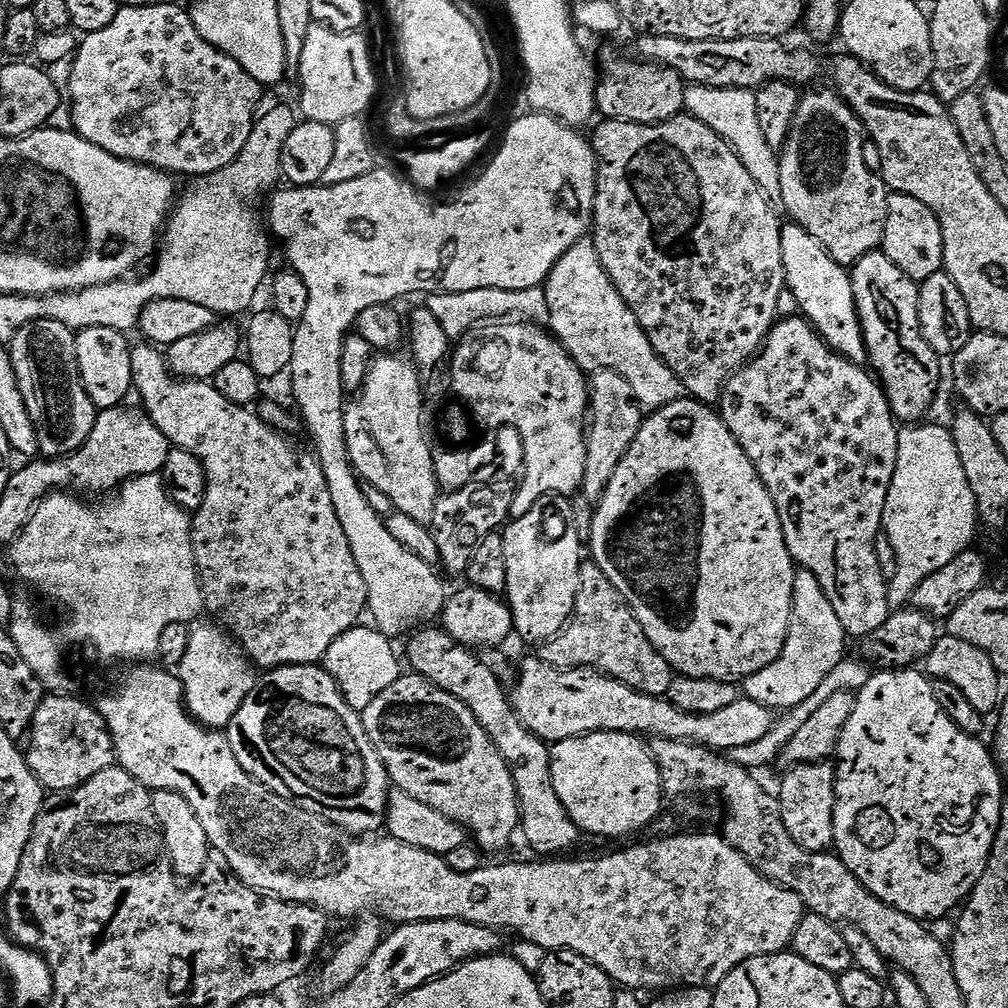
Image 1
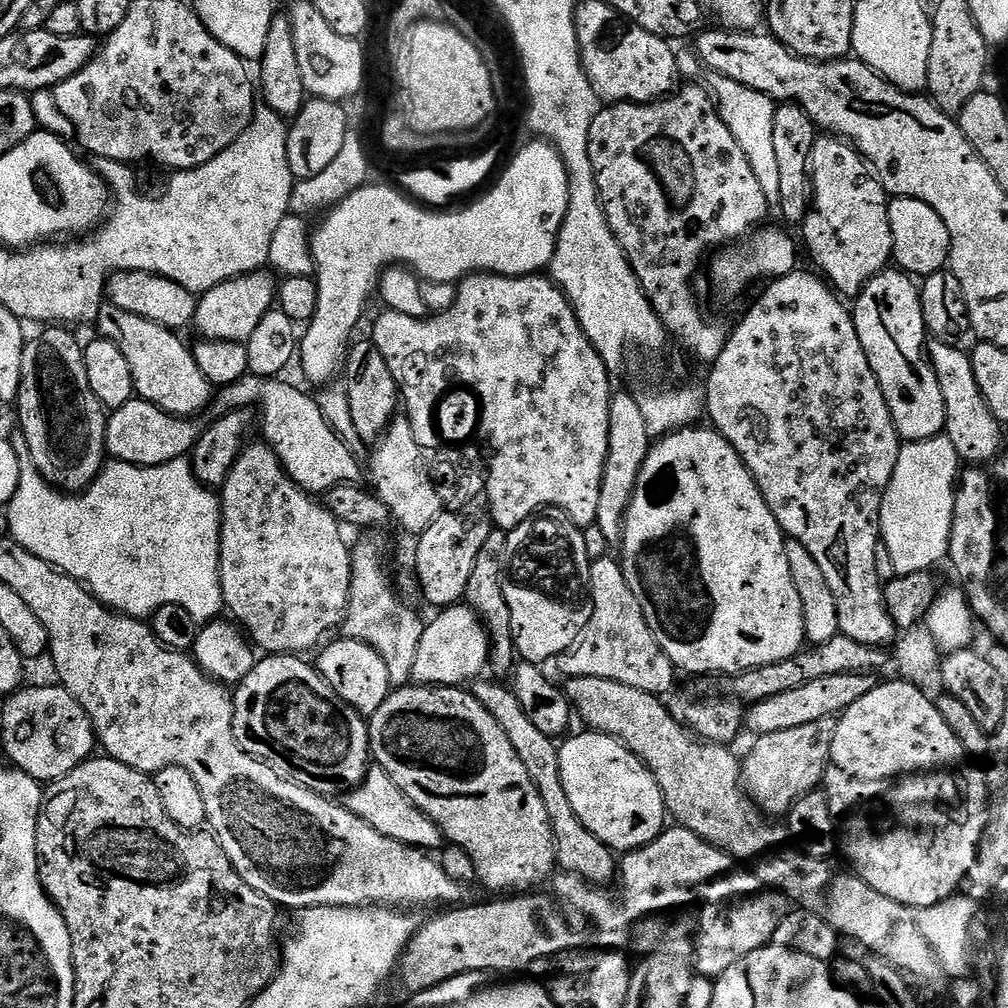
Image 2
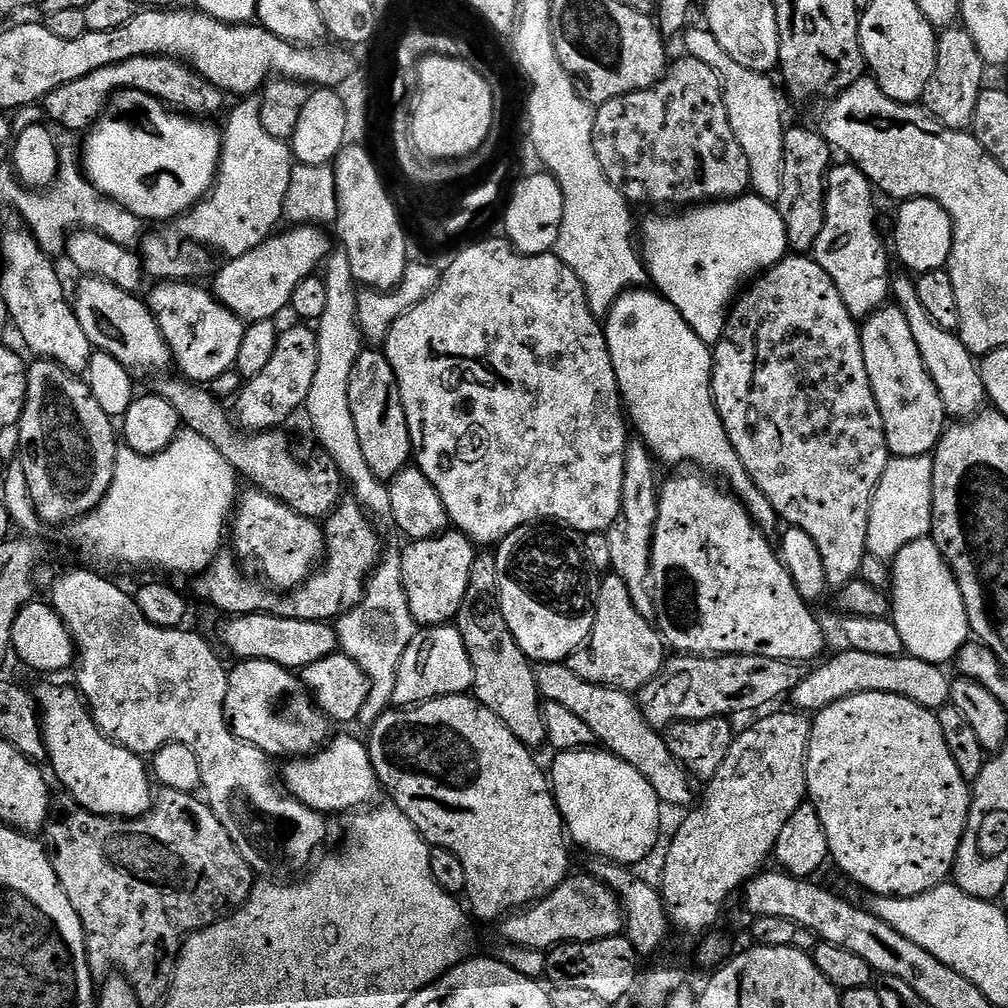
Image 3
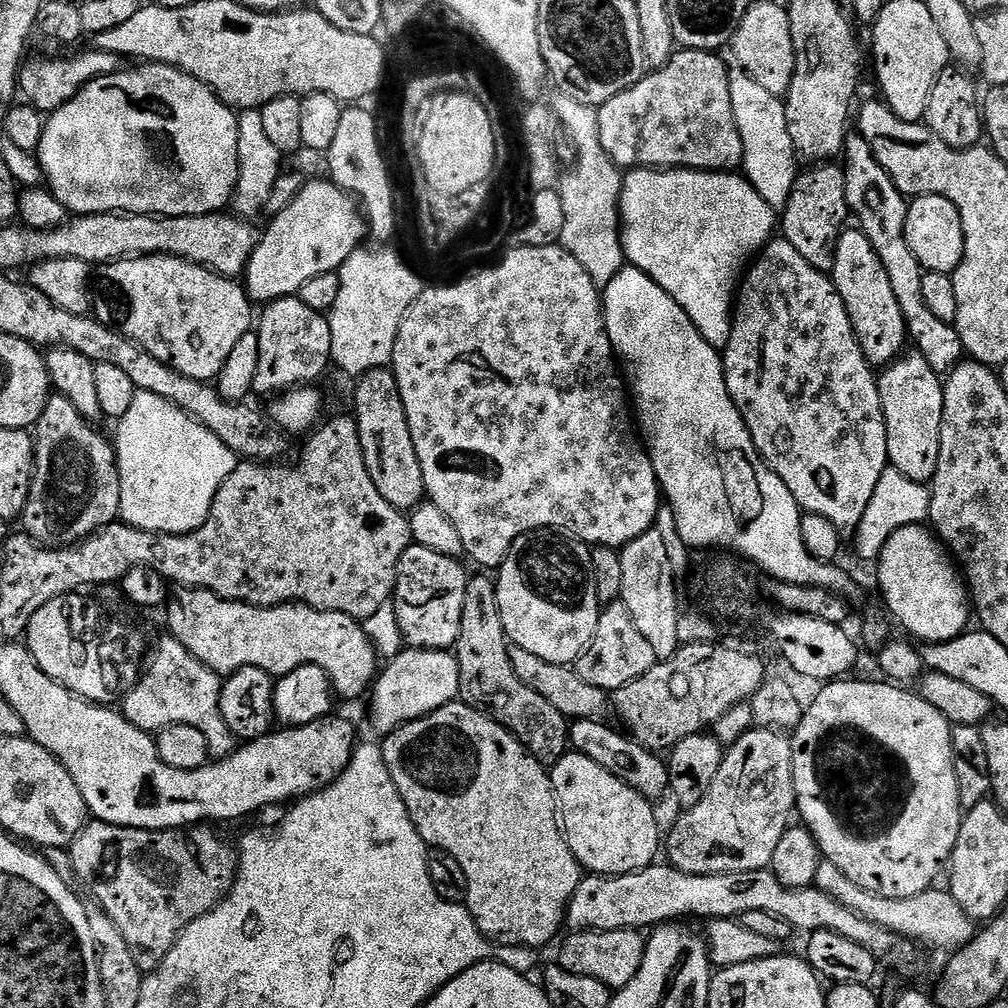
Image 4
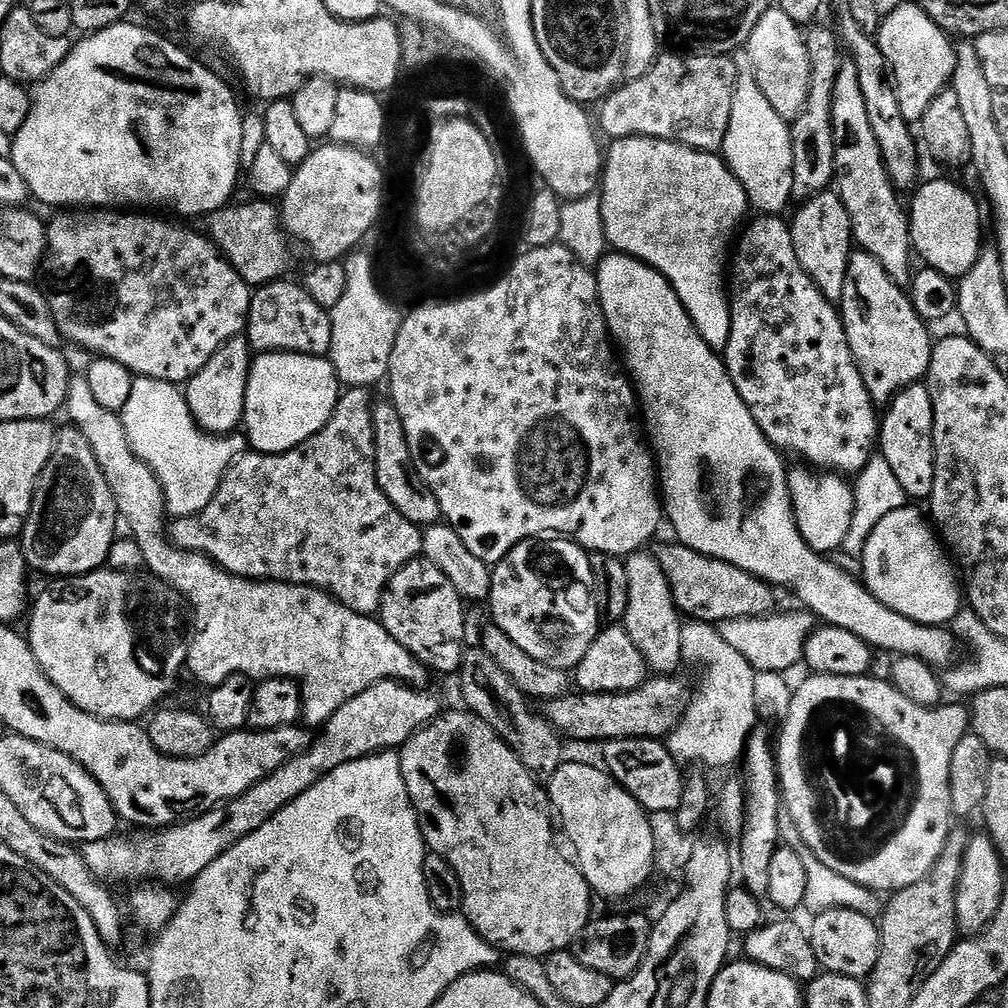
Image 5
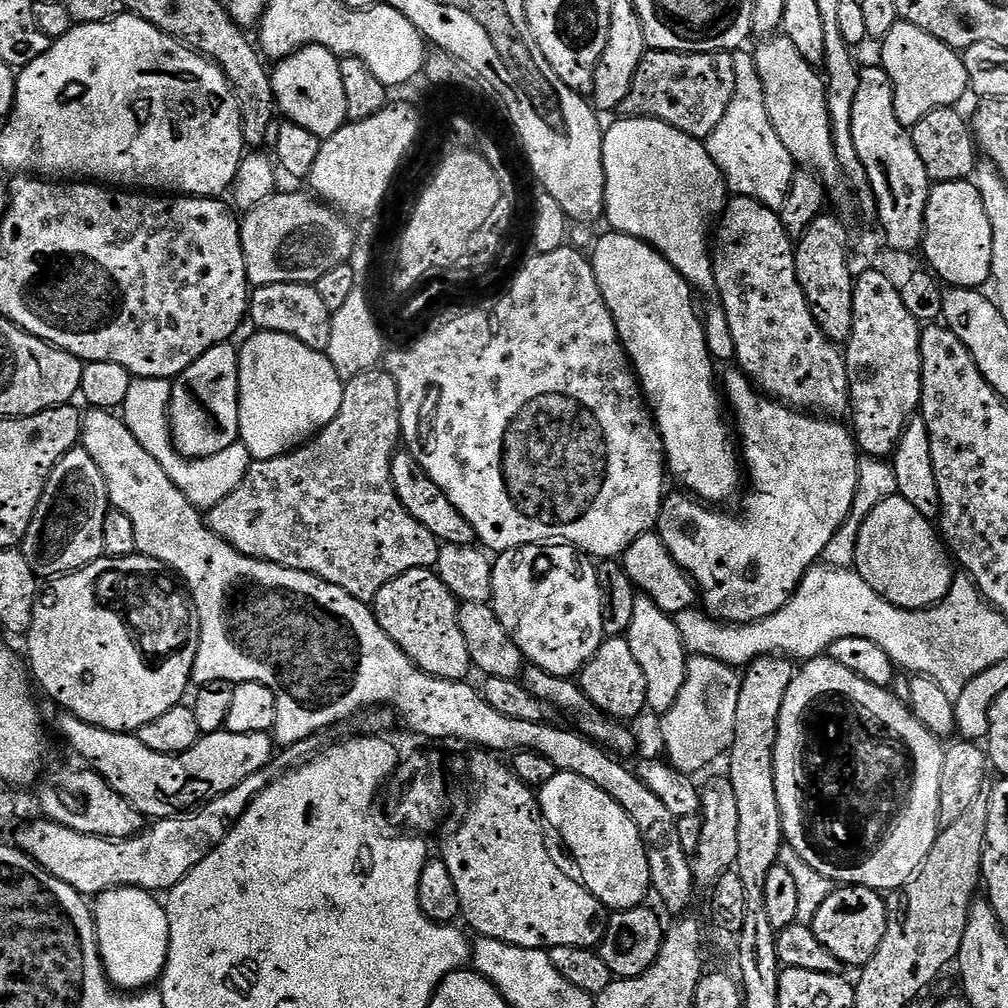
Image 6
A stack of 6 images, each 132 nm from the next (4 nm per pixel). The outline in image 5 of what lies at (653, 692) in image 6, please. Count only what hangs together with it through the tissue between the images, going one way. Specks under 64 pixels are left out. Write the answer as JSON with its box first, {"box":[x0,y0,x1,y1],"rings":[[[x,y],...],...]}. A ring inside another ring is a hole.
{"box":[623,551,682,674],"rings":[[[651,551],[633,552],[627,557],[624,569],[628,579],[628,613],[623,628],[634,638],[634,646],[642,650],[642,658],[656,674],[672,674],[682,664],[682,616],[678,611],[666,574]]]}

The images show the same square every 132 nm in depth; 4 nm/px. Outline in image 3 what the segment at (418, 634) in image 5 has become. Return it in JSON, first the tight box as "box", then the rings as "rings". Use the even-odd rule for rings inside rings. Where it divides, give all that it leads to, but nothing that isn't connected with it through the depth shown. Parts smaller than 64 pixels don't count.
{"box":[400,530,478,628],"rings":[[[455,530],[405,545],[400,554],[402,586],[406,586],[406,602],[410,602],[410,614],[414,614],[417,625],[439,628],[455,621],[470,586],[470,566],[474,566],[478,555],[477,545]]]}

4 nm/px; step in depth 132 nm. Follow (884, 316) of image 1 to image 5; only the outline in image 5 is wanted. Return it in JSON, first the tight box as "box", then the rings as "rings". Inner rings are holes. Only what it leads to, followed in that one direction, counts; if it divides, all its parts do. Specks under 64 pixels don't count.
{"box":[878,383,934,501],"rings":[[[927,383],[911,384],[905,392],[899,392],[887,405],[880,422],[878,452],[890,462],[894,475],[906,490],[909,501],[927,501],[934,490],[934,406],[930,402]]]}

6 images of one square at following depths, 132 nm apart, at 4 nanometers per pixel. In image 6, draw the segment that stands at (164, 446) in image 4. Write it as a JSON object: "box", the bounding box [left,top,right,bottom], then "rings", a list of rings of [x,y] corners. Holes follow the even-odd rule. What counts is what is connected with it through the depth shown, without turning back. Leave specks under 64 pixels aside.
{"box":[122,379,254,510],"rings":[[[133,379],[130,391],[126,393],[126,402],[122,405],[124,425],[130,430],[130,434],[134,434],[134,438],[138,438],[138,446],[142,446],[146,454],[154,454],[154,458],[158,458],[162,470],[170,474],[174,486],[178,486],[178,490],[186,494],[189,502],[201,510],[210,510],[218,506],[222,498],[230,495],[244,481],[248,468],[254,461],[246,446],[239,442],[226,446],[222,454],[197,460],[189,460],[187,456],[176,451],[168,423],[168,403],[171,397],[172,386],[169,381]]]}

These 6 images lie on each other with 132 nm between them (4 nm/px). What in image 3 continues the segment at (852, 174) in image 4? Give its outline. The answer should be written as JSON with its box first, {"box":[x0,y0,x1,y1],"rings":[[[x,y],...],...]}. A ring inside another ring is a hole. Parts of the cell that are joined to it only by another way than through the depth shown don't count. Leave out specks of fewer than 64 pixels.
{"box":[890,275,986,422],"rings":[[[897,275],[893,279],[890,289],[891,299],[895,307],[900,308],[902,314],[906,314],[906,322],[910,322],[910,331],[914,333],[914,343],[918,345],[918,354],[922,354],[922,362],[934,386],[938,386],[938,394],[942,398],[945,413],[956,422],[970,420],[986,404],[977,357],[973,356],[972,351],[960,341],[956,332],[942,330],[942,326],[938,326],[938,322],[934,322],[934,318],[926,314],[922,302],[918,302],[915,279],[911,275],[903,275]]]}

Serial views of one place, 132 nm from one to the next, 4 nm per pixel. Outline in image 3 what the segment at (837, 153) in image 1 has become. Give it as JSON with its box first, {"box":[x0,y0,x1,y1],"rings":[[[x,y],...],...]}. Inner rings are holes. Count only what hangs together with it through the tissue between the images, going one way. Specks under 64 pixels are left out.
{"box":[811,163,894,318],"rings":[[[843,163],[828,169],[824,193],[824,225],[811,255],[818,266],[830,274],[838,294],[842,294],[842,302],[846,302],[846,310],[850,310],[854,317],[867,318],[879,308],[885,307],[894,272],[888,269],[890,252],[884,249],[884,240],[876,225],[876,200],[872,197],[874,185],[855,164]]]}

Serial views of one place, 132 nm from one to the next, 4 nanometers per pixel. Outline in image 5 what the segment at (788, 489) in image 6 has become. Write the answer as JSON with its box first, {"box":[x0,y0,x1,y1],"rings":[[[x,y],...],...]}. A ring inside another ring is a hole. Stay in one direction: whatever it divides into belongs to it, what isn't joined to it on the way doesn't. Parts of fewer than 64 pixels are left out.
{"box":[788,466,854,554],"rings":[[[808,466],[792,468],[788,473],[788,489],[792,495],[792,510],[800,533],[815,552],[832,554],[843,549],[844,539],[850,531],[850,518],[854,514],[853,485],[843,475],[827,470],[813,470]]]}

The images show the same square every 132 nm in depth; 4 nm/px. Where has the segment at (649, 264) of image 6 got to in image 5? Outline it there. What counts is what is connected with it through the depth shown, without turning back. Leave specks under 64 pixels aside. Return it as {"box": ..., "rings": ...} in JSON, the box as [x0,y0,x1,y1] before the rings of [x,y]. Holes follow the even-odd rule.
{"box":[594,254,954,670],"rings":[[[623,254],[605,255],[595,269],[594,275],[598,286],[598,294],[600,295],[600,305],[608,323],[611,339],[622,357],[623,367],[631,379],[632,387],[636,390],[636,399],[642,409],[642,424],[646,429],[646,436],[650,441],[655,463],[658,465],[658,488],[662,493],[662,512],[666,517],[667,523],[669,520],[672,523],[673,530],[676,531],[675,539],[698,554],[713,556],[730,566],[738,566],[738,570],[746,570],[750,574],[757,576],[759,580],[765,580],[767,584],[771,584],[777,589],[789,588],[804,603],[801,605],[811,612],[817,621],[823,622],[829,628],[841,628],[842,630],[850,630],[850,634],[858,634],[858,638],[862,638],[862,642],[866,642],[868,647],[873,650],[881,648],[884,652],[892,652],[891,655],[893,657],[913,656],[914,658],[922,658],[922,662],[926,662],[931,668],[937,670],[947,669],[949,667],[948,651],[952,648],[952,640],[954,641],[953,633],[947,627],[919,624],[910,618],[906,618],[906,614],[898,614],[898,610],[890,610],[890,606],[878,602],[878,598],[874,598],[871,590],[857,579],[853,573],[842,570],[836,565],[835,559],[815,552],[804,541],[800,528],[796,524],[796,514],[792,510],[792,495],[788,489],[789,469],[787,467],[784,468],[785,457],[768,441],[766,434],[762,434],[758,422],[754,422],[754,414],[750,414],[746,402],[742,402],[742,398],[730,378],[728,368],[724,365],[723,359],[713,352],[710,346],[706,346],[706,342],[702,342],[694,322],[686,314],[678,294],[672,289],[672,283],[657,268],[651,268],[649,264],[643,264],[640,260],[635,260],[632,256]]]}

